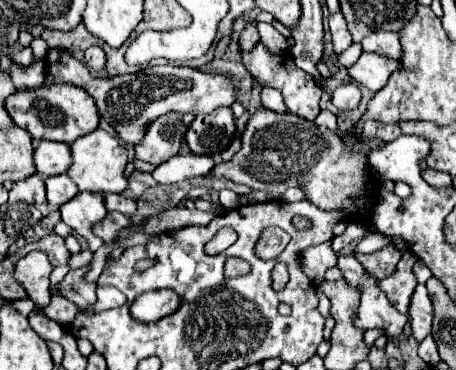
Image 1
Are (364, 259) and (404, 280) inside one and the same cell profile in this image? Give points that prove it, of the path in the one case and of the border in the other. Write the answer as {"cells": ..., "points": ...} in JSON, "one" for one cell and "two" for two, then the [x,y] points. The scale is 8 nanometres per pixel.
{"cells":"two","points":[[378,283],[380,283],[380,280],[384,280],[384,278],[388,278],[388,276],[396,273],[402,253]]}

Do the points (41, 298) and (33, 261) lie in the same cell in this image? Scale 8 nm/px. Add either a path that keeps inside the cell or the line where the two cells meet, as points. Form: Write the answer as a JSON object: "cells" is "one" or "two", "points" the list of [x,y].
{"cells":"one","points":[[39,286]]}

